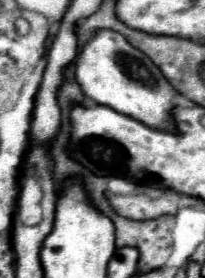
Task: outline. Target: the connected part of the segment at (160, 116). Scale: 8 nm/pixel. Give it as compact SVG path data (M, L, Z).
M100 30L92 36L92 40L76 58L76 82L92 102L112 106L112 110L120 114L132 114L132 118L140 118L140 122L144 122L146 126L156 126L156 130L176 130L176 126L172 126L172 110L178 106L176 98L180 94L176 94L176 88L164 78L164 74L160 74L160 68L146 54L128 44L122 34L116 34L112 30Z

